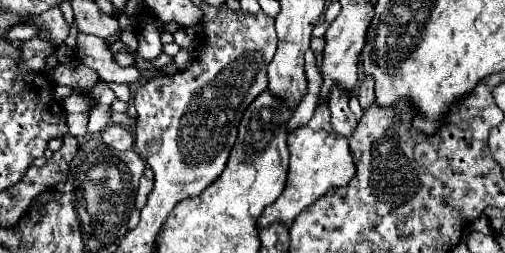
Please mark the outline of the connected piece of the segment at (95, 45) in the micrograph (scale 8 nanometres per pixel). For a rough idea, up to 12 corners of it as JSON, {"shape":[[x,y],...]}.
{"shape":[[78,33],[80,61],[104,81],[140,81],[142,71],[116,65],[104,39]]}

